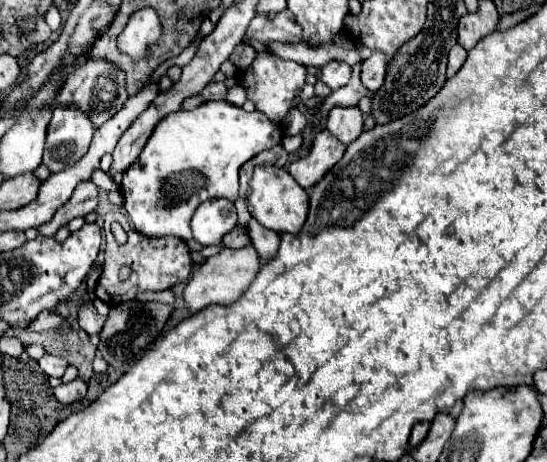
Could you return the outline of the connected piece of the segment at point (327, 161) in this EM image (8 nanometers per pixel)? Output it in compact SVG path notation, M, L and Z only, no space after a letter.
M323 129L315 135L309 155L289 165L289 173L303 189L311 189L335 163L339 163L345 149L347 145L339 143L327 129Z

